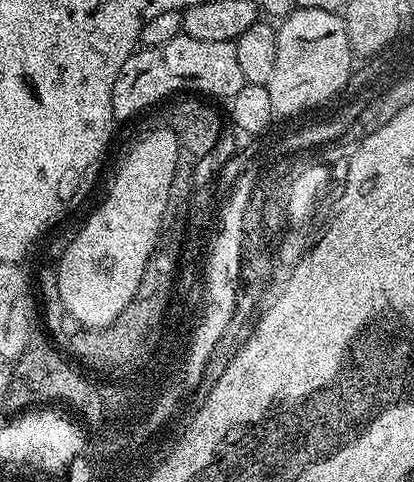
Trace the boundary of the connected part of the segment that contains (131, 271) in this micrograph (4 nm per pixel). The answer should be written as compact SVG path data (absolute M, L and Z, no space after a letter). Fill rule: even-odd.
M172 128L166 130L152 130L149 134L144 134L132 147L128 150L128 155L124 158L124 163L120 166L120 171L116 174L116 179L112 182L112 187L108 190L108 195L100 202L100 207L89 216L84 222L84 227L81 225L76 231L76 238L70 242L67 255L58 262L59 286L64 289L64 297L60 299L61 307L68 307L68 314L73 323L79 324L81 327L89 330L100 331L104 327L112 325L118 316L122 316L123 310L133 300L135 293L138 292L138 284L141 283L142 274L145 271L148 254L153 251L154 245L160 238L160 225L162 224L163 212L166 211L167 198L174 192L174 176L175 168L178 164L178 140Z

